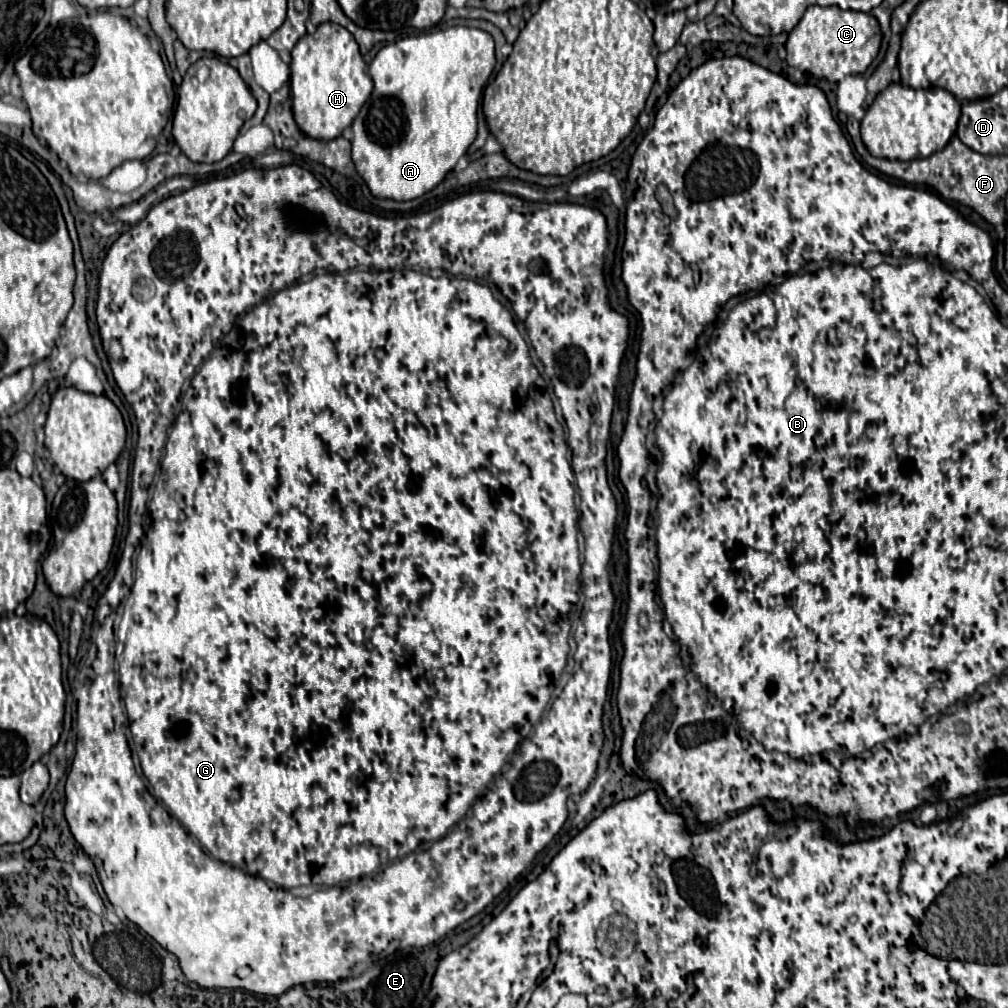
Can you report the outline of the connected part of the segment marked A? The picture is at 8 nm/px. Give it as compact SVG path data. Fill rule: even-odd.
M452 26L452 28L444 28L444 30L430 30L430 32L422 32L422 34L416 34L416 36L408 36L408 38L402 38L402 40L394 42L394 44L384 46L376 54L376 58L372 60L372 64L368 68L368 74L374 80L374 92L368 98L368 102L362 106L360 114L354 120L356 128L354 128L354 138L352 138L352 160L356 164L358 174L364 178L364 182L368 184L370 192L376 198L414 200L414 198L420 198L422 194L434 190L444 180L444 176L456 166L456 162L460 160L460 156L466 154L468 146L476 138L476 126L478 126L476 112L478 112L478 104L480 104L484 86L486 86L488 78L494 72L494 64L496 64L496 56L494 56L494 40L492 40L492 36L488 32L484 32L484 30L466 28L466 26Z

